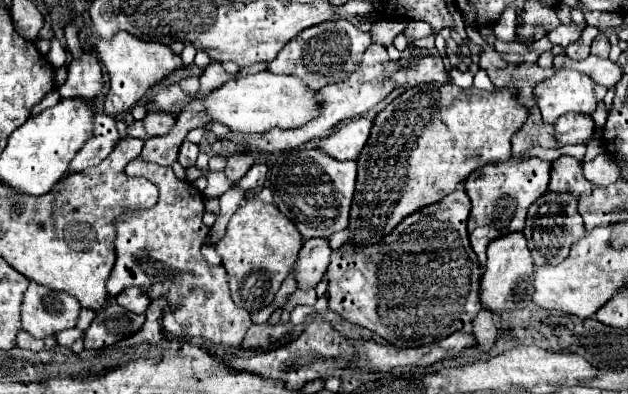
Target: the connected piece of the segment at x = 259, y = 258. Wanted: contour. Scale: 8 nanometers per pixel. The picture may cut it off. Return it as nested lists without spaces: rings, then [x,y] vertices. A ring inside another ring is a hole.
[[[254,198],[248,200],[246,206],[240,206],[228,222],[226,236],[216,246],[228,274],[234,304],[250,314],[270,306],[284,278],[292,272],[300,248],[302,236],[298,234],[298,228],[284,214],[280,214],[274,204],[264,204]]]

